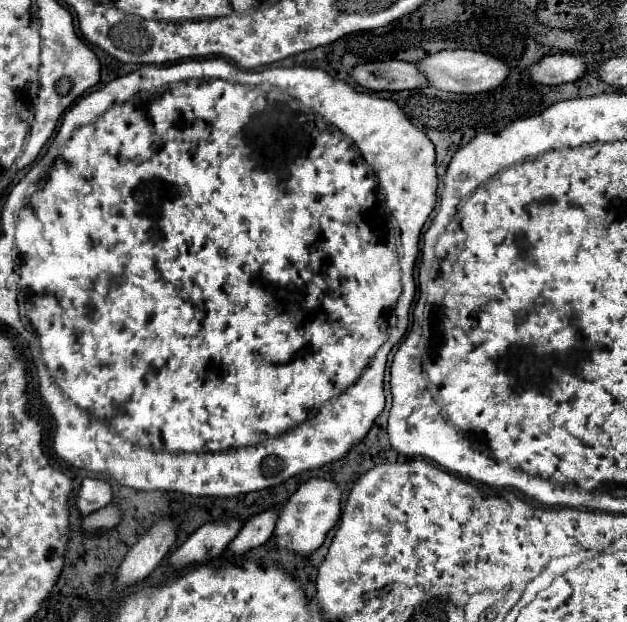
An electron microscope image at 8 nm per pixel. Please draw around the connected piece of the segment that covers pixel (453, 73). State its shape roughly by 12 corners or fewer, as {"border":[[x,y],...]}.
{"border":[[467,49],[439,51],[417,67],[451,93],[493,91],[505,61]]}

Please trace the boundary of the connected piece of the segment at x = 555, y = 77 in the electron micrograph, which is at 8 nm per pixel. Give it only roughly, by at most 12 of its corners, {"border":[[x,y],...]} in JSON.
{"border":[[555,53],[535,63],[529,75],[541,85],[581,79],[581,55]]}

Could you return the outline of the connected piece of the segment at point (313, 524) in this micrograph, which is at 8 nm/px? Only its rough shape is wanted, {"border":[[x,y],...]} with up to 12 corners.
{"border":[[307,479],[283,505],[277,545],[309,555],[341,513],[333,479]]}

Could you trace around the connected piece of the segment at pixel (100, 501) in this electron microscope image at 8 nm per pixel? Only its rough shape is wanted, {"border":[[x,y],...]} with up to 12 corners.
{"border":[[103,479],[81,481],[77,509],[89,515],[113,501]]}

